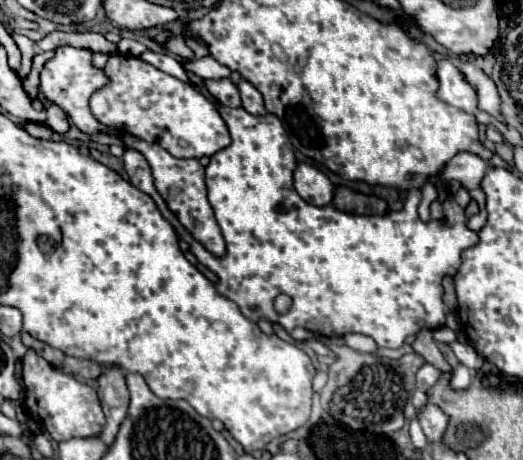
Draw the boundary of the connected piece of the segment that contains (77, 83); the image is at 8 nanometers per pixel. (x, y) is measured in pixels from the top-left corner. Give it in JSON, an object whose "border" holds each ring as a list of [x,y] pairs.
{"border":[[[59,46],[55,50],[55,56],[43,66],[39,88],[51,104],[57,104],[73,120],[73,124],[79,130],[93,134],[93,132],[107,132],[105,126],[101,126],[93,118],[93,114],[89,114],[89,98],[91,98],[93,90],[97,90],[97,86],[103,86],[103,84],[105,84],[105,72],[91,66],[91,52],[89,50]]]}

